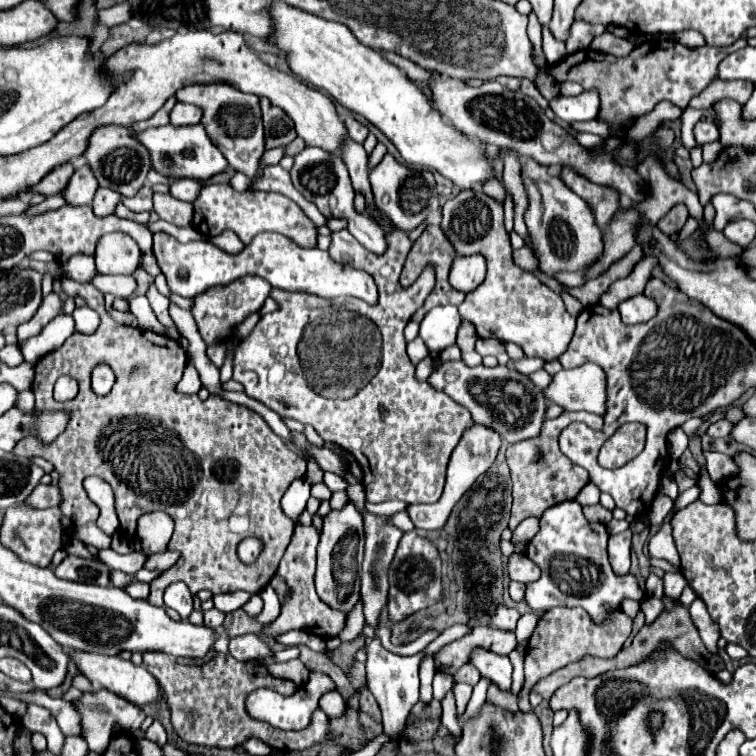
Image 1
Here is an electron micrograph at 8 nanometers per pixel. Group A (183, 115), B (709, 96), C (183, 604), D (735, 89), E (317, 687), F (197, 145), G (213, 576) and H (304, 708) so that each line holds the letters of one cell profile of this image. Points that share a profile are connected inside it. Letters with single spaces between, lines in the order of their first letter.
A
B D
C
E H
F
G

